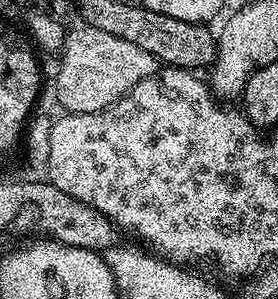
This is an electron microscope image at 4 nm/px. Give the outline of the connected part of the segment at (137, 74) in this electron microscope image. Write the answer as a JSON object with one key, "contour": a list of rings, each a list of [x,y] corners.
{"contour":[[[79,25],[65,33],[64,45],[58,51],[60,67],[56,70],[56,98],[61,111],[70,114],[98,112],[124,98],[134,84],[156,73],[158,63],[150,52],[130,44],[130,40],[110,36],[110,32],[102,32],[102,28]]]}

